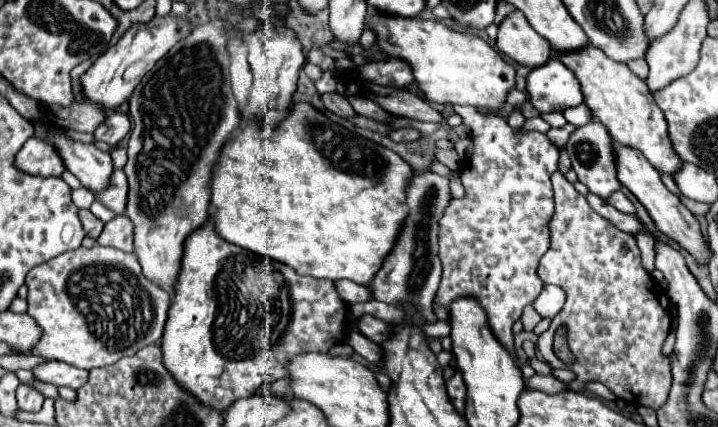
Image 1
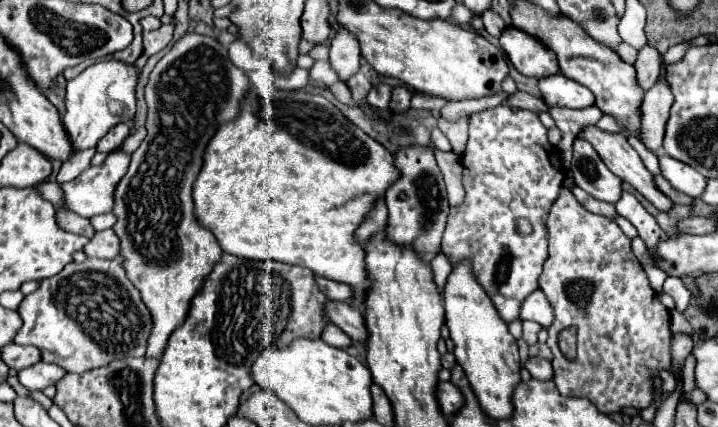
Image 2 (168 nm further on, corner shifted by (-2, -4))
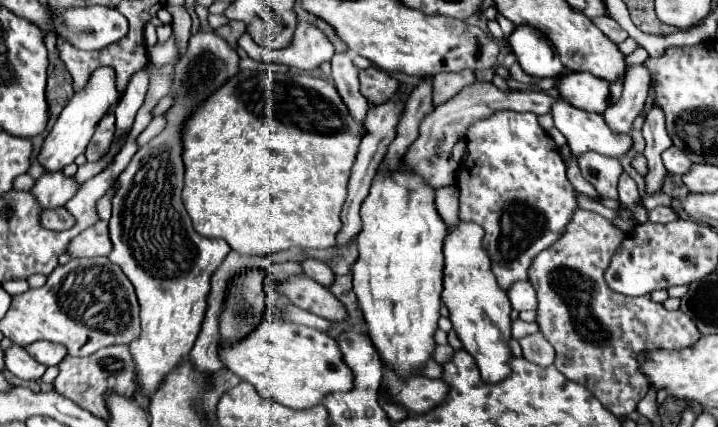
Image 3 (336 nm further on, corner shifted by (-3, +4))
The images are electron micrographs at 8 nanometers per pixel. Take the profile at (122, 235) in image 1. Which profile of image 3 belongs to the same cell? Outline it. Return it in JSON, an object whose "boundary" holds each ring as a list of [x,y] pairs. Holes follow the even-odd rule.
{"boundary":[[[96,222],[94,226],[80,232],[68,246],[70,258],[96,258],[108,256],[112,250],[112,242],[108,236],[108,222]]]}

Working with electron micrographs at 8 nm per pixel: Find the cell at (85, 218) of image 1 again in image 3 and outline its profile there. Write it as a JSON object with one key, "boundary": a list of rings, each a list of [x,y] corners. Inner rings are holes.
{"boundary":[[[54,208],[54,210],[42,210],[40,212],[40,224],[46,226],[48,230],[66,230],[72,226],[72,216],[64,208]]]}

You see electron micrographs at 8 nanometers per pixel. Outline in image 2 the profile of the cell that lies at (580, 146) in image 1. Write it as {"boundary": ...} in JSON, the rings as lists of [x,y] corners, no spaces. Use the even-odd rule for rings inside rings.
{"boundary":[[[577,138],[573,144],[573,160],[571,160],[573,180],[579,188],[587,190],[591,196],[615,204],[621,196],[621,180],[615,178],[613,172],[607,170],[599,154],[587,140]]]}

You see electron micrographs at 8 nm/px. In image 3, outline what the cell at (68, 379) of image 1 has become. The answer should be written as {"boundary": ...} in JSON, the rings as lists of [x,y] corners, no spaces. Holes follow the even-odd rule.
{"boundary":[[[10,346],[8,350],[4,350],[4,364],[6,370],[20,380],[36,380],[46,372],[46,366],[32,360],[32,356],[28,356],[28,352],[20,346]]]}

